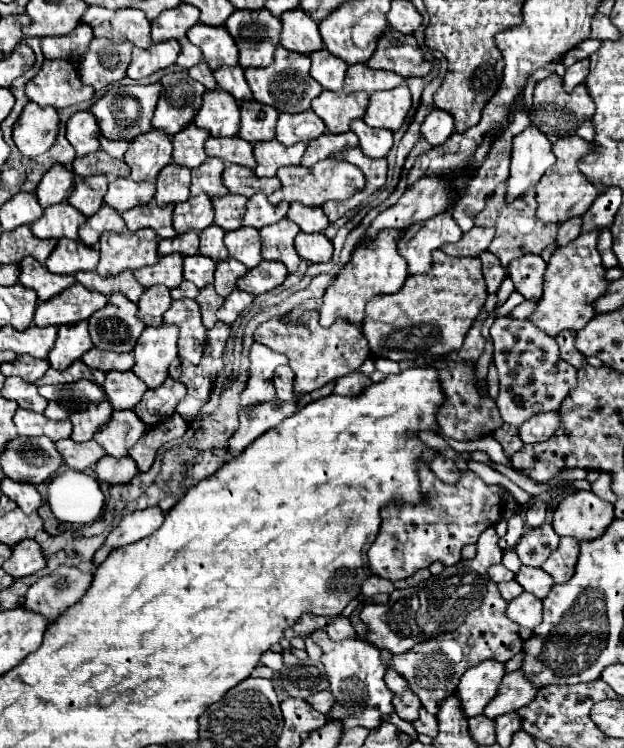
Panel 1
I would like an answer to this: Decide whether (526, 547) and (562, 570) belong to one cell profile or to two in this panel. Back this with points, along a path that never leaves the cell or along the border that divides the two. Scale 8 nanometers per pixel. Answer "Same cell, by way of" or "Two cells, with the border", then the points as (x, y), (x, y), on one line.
Two cells, with the border (542, 567), (545, 560), (559, 547), (560, 537)

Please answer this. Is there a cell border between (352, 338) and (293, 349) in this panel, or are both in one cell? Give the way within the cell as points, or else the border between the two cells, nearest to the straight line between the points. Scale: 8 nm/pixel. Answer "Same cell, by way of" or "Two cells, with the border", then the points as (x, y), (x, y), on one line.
Same cell, by way of (320, 336)

